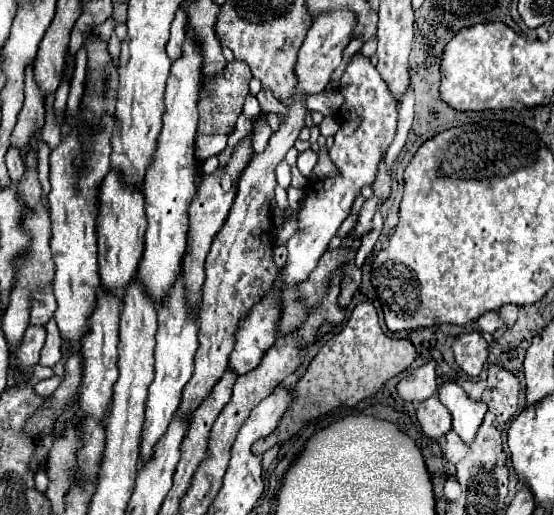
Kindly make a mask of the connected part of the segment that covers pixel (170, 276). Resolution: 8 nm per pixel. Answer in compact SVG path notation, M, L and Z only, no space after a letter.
M186 32L186 42L182 56L172 62L168 84L166 84L166 112L164 112L164 126L158 136L158 148L154 152L152 164L144 176L144 198L146 198L146 248L142 262L138 266L138 280L148 288L148 294L156 302L168 294L170 286L176 280L180 270L182 258L186 254L186 238L188 238L188 218L186 210L196 194L194 176L196 176L196 162L194 162L194 142L196 142L196 126L198 126L198 94L202 86L200 78L202 56L194 46L192 32Z

